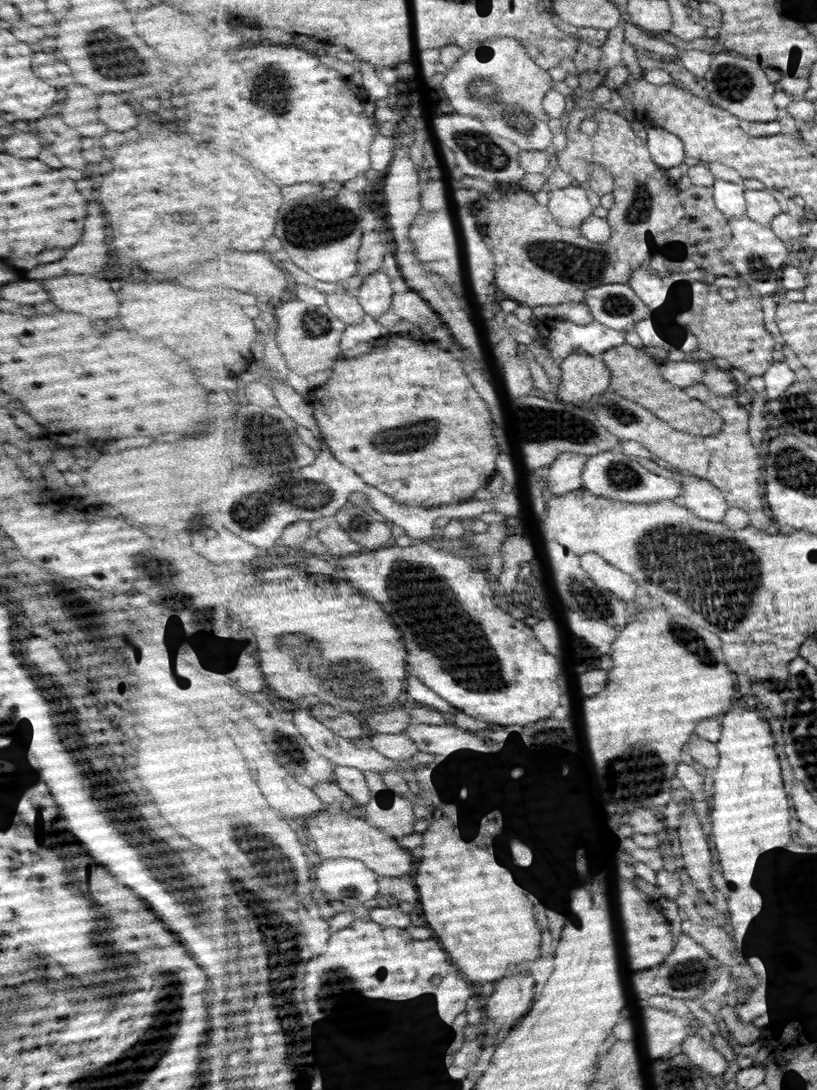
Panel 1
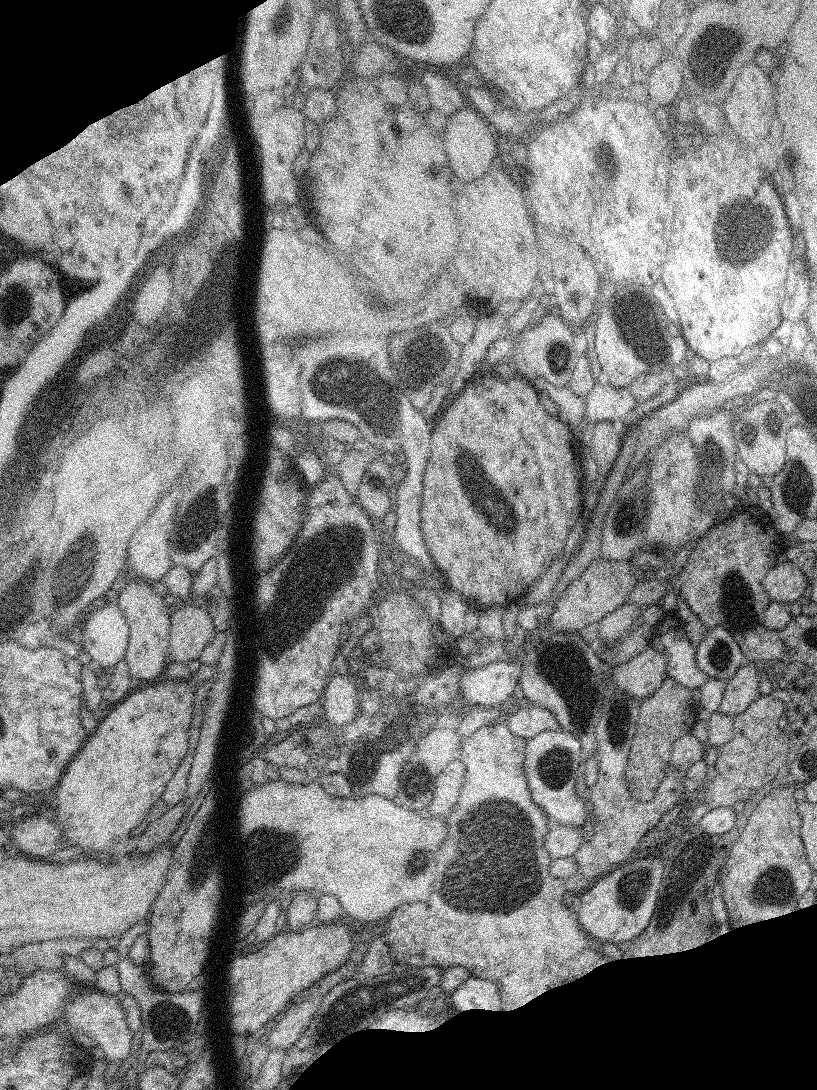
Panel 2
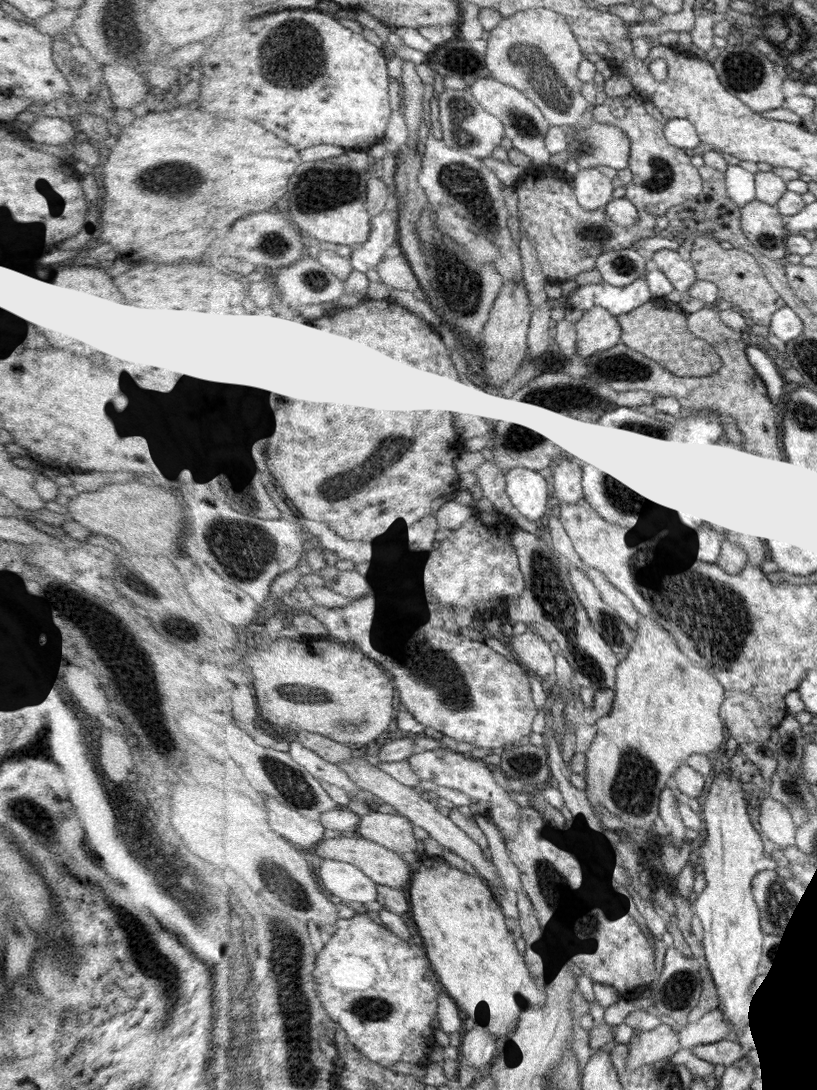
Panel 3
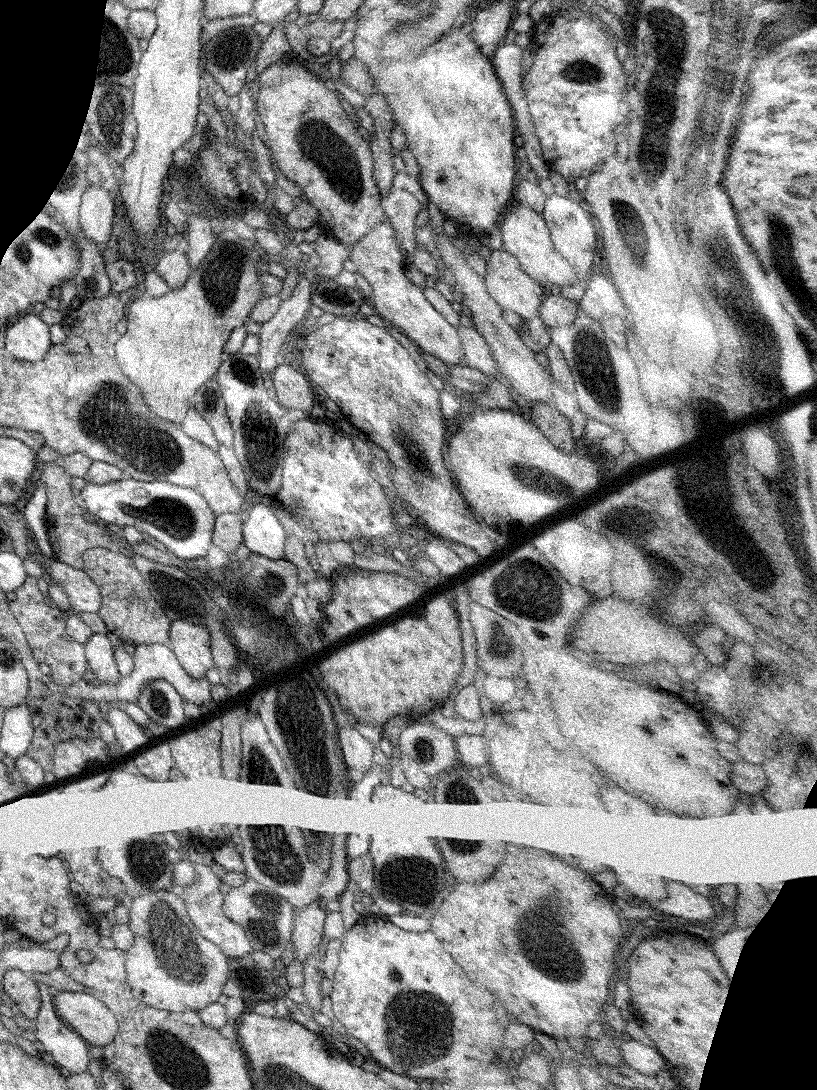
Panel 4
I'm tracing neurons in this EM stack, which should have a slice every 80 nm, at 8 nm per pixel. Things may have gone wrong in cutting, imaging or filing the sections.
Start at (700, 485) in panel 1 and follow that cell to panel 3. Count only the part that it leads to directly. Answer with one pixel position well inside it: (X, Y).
(707, 547)

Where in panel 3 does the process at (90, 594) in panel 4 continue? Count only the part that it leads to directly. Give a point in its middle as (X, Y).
(706, 323)

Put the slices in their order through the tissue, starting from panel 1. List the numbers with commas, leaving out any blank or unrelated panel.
1, 2, 3, 4

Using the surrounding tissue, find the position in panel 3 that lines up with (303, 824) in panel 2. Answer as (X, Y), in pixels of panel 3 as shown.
(625, 751)

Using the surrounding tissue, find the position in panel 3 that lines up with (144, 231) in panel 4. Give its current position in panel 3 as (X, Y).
(723, 807)

